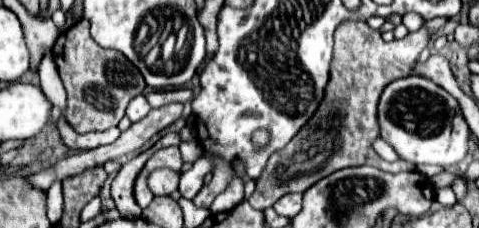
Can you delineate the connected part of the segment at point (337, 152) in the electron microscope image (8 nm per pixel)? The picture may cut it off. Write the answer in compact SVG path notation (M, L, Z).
M343 22L335 30L331 80L321 110L317 110L311 122L305 124L305 130L301 130L301 134L297 134L297 138L293 138L285 150L271 154L265 174L261 174L257 180L257 188L247 202L257 210L265 210L273 206L281 196L291 192L305 192L321 178L349 166L369 164L387 172L415 170L415 166L405 160L397 160L395 164L381 160L373 148L373 140L379 138L377 106L383 88L389 82L407 78L413 72L419 54L429 46L429 42L431 34L425 26L409 32L403 40L385 42L381 34L369 28L365 22Z

